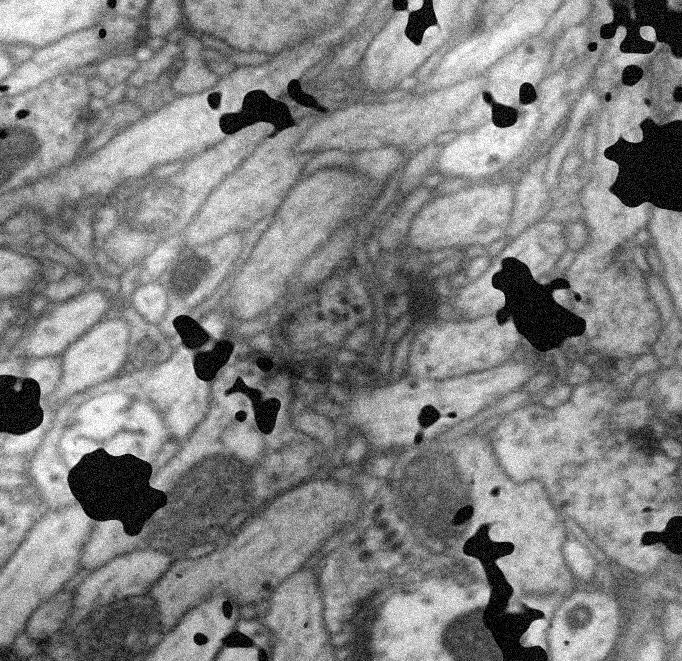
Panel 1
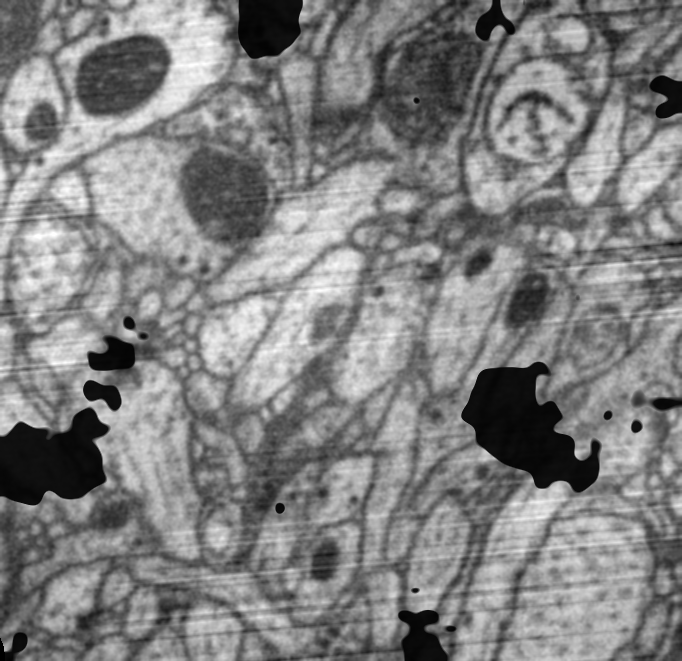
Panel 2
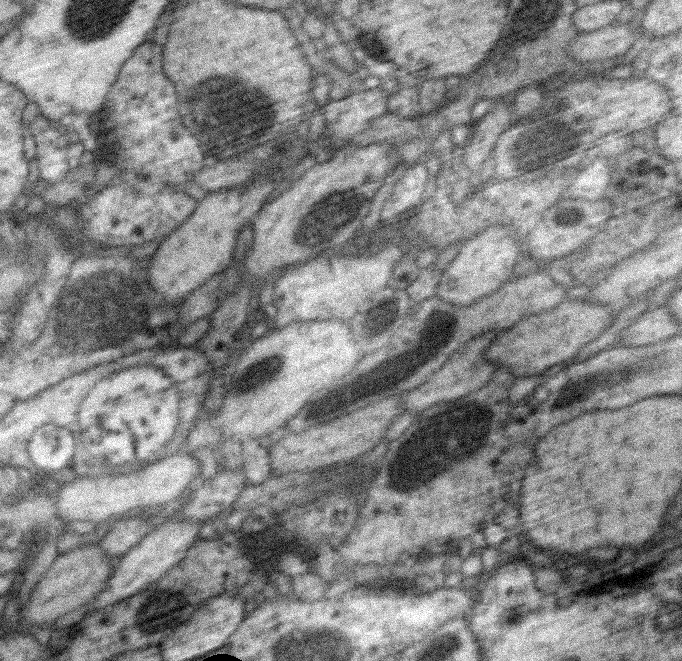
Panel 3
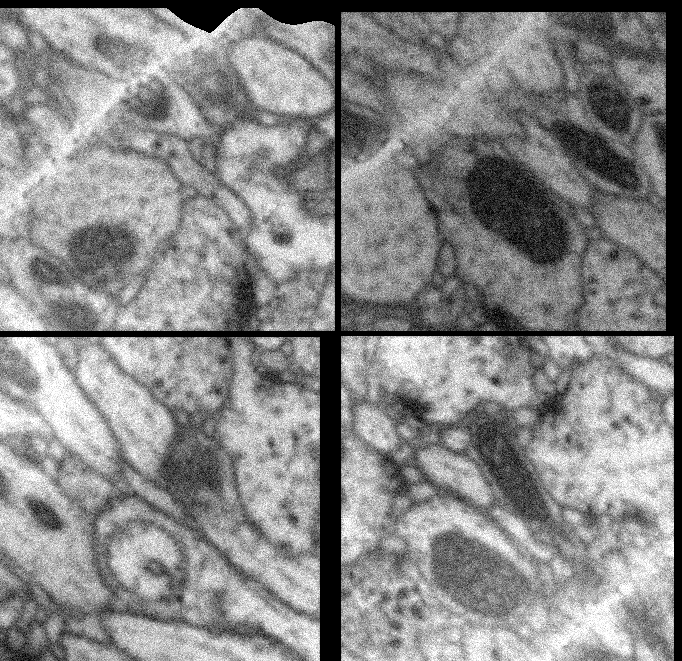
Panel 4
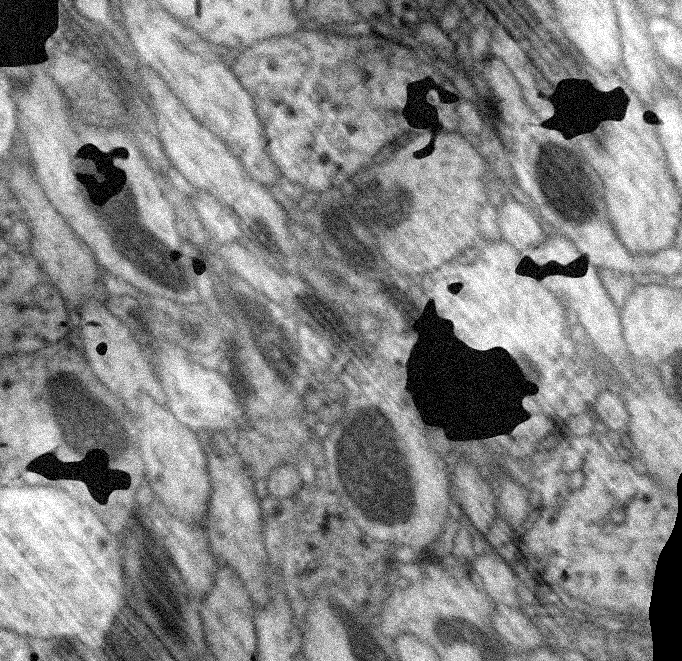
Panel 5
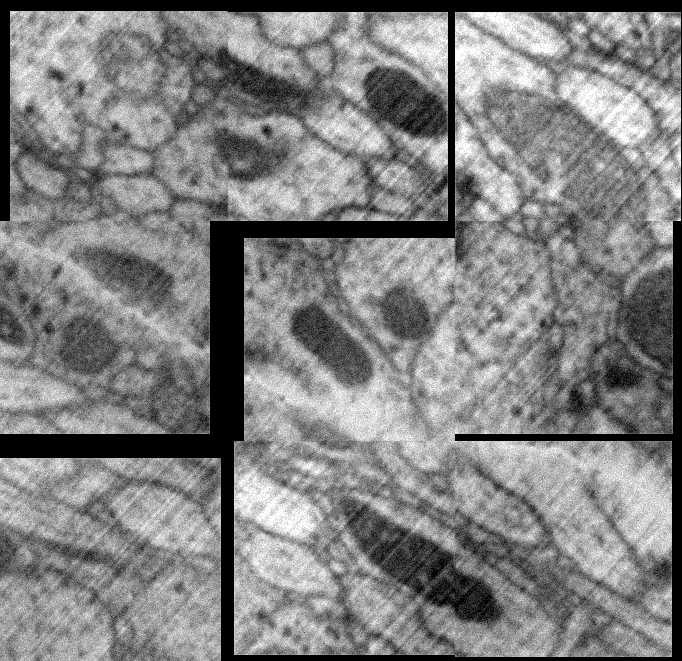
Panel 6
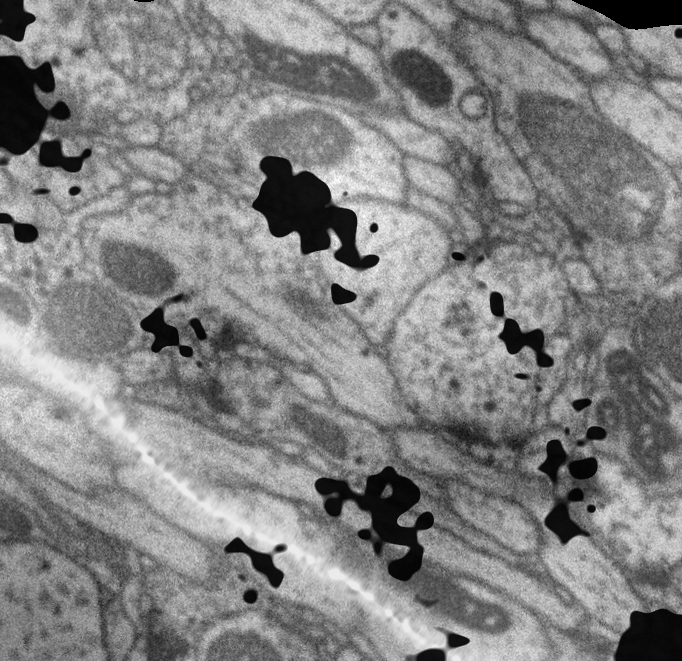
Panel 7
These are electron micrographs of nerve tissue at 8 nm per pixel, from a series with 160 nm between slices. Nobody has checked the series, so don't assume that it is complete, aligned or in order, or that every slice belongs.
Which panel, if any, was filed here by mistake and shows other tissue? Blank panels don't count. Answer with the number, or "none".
none

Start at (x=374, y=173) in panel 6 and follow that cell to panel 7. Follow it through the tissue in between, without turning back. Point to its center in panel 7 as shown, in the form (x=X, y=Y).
(x=438, y=180)

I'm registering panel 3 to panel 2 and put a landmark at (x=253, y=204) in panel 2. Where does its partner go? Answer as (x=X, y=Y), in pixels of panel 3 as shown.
(x=225, y=138)

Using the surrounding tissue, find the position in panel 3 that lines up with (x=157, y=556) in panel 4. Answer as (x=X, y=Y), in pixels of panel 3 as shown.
(x=119, y=406)

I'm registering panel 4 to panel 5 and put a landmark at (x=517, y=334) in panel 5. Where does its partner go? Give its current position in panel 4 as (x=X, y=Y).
(x=643, y=458)

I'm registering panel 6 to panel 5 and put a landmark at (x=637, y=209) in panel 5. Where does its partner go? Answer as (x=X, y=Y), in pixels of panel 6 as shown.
(x=385, y=42)

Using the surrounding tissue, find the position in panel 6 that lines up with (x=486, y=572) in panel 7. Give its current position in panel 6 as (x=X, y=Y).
(x=516, y=573)

